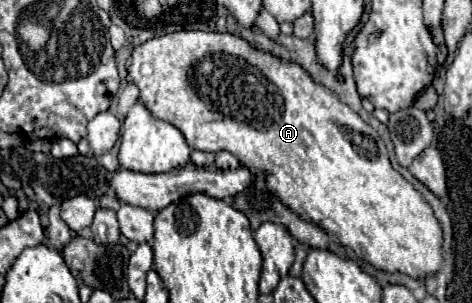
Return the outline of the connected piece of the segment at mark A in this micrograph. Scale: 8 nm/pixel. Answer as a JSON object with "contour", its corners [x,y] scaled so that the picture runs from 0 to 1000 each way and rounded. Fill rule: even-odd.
{"contour":[[[381,99],[381,106],[364,106],[364,112],[347,112],[335,125],[322,125],[305,145],[292,145],[280,165],[275,185],[275,218],[271,218],[271,271],[288,277],[297,297],[297,337],[318,363],[318,376],[326,389],[339,389],[347,403],[369,409],[394,455],[398,482],[407,495],[432,495],[432,502],[492,502],[521,554],[534,554],[534,568],[542,568],[542,581],[551,581],[564,614],[614,686],[623,693],[631,713],[640,713],[644,726],[665,726],[678,746],[686,746],[686,759],[716,785],[716,799],[725,812],[737,812],[758,858],[788,871],[792,884],[809,891],[809,898],[852,898],[864,904],[869,917],[881,924],[898,924],[903,911],[919,911],[932,898],[936,884],[936,752],[928,719],[919,713],[915,680],[898,660],[898,647],[843,568],[831,554],[826,528],[822,528],[822,495],[814,482],[814,469],[805,462],[805,449],[797,442],[797,429],[775,409],[750,363],[742,363],[729,337],[716,330],[716,317],[708,317],[691,284],[669,277],[644,231],[640,218],[623,211],[623,205],[597,205],[593,191],[542,165],[534,158],[517,125],[496,119],[496,112],[466,112],[466,106],[428,106],[428,99]]]}

